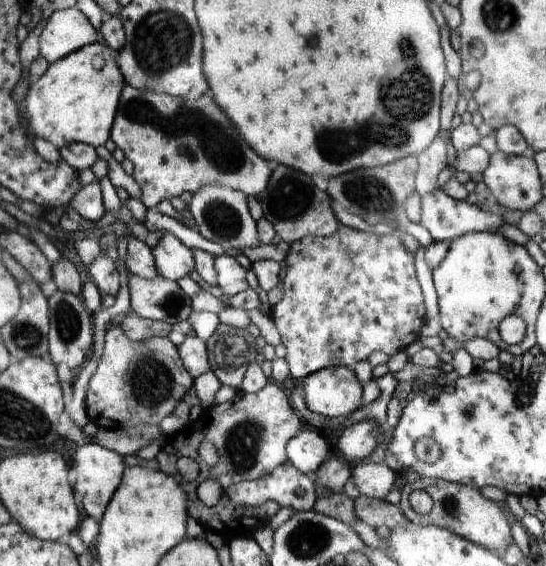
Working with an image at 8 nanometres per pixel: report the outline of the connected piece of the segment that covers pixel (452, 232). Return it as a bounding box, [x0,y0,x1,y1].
[420,188,505,241]

